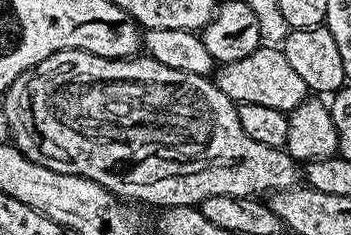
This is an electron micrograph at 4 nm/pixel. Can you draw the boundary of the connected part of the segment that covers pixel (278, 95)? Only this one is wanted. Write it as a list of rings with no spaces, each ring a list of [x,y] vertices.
[[[260,47],[253,51],[253,55],[245,55],[245,59],[219,65],[214,70],[213,80],[236,106],[258,103],[264,107],[277,107],[277,111],[288,114],[309,96],[307,85],[297,76],[297,71],[293,71],[289,59],[285,59],[279,47]]]

